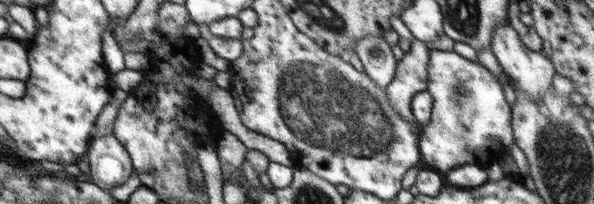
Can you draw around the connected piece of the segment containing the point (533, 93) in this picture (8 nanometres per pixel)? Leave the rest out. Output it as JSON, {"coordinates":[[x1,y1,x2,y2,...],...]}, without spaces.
{"coordinates":[[504,23,504,25,495,27,495,34,491,38,489,48,501,66,501,70,514,79,519,90,522,90,523,94,527,94,527,98,539,100,547,92,555,73,553,64,542,53,524,47,510,24]]}

